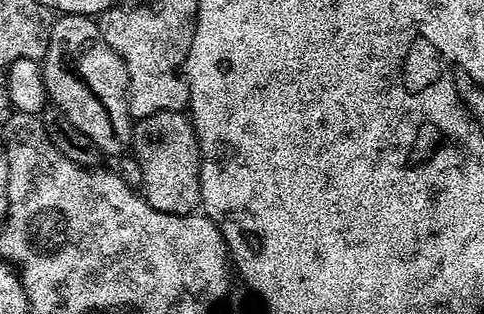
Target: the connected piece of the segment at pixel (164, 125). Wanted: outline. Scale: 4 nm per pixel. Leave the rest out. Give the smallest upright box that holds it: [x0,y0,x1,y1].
[131,112,201,216]

